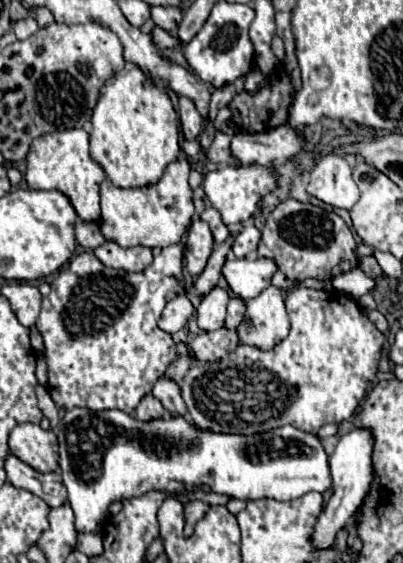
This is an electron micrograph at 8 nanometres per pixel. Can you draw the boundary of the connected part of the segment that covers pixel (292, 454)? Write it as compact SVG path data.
M71 409L59 421L59 467L63 475L63 485L69 493L69 503L75 511L75 527L81 533L99 531L107 509L113 501L123 501L139 497L151 489L165 493L181 491L211 491L229 493L235 499L277 499L289 501L297 499L309 491L323 493L331 487L331 475L327 467L327 455L321 441L313 433L303 433L291 425L283 425L265 433L255 435L235 435L235 433L215 433L209 429L199 429L195 423L187 421L183 415L165 415L161 419L139 421L125 411L89 411Z

